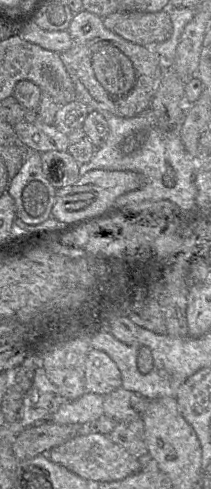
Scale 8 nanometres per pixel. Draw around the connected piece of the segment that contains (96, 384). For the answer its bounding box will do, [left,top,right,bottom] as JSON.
[85,348,121,395]

